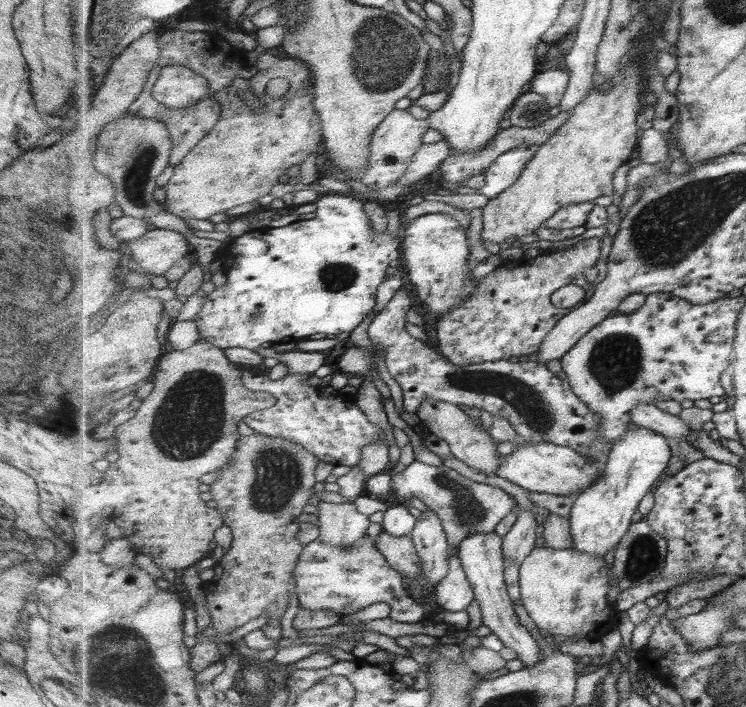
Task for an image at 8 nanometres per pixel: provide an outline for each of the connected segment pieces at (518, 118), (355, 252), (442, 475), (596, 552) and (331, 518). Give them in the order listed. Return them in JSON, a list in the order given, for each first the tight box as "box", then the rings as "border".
[{"box":[509,90,553,128],"border":[[[532,90],[519,97],[509,112],[509,122],[519,128],[535,128],[553,117],[547,100]]]},{"box":[195,193,402,350],"border":[[[331,193],[330,195],[319,195],[316,201],[316,217],[312,220],[295,221],[291,226],[282,226],[277,228],[258,228],[246,231],[240,237],[235,238],[228,243],[229,254],[225,256],[225,262],[222,264],[222,270],[226,274],[227,281],[221,287],[215,287],[214,291],[205,295],[204,303],[200,311],[195,315],[195,322],[198,324],[200,335],[208,343],[214,344],[223,350],[228,348],[246,348],[257,350],[259,346],[276,343],[296,342],[302,339],[308,339],[313,334],[341,334],[341,332],[353,332],[359,326],[370,312],[378,306],[378,286],[389,276],[387,268],[391,266],[393,260],[402,257],[402,227],[401,233],[396,237],[391,236],[388,231],[377,234],[374,231],[373,224],[369,221],[369,216],[363,210],[364,200],[358,195]]]},{"box":[392,460,516,548],"border":[[[417,460],[393,475],[392,494],[407,500],[413,496],[435,511],[441,517],[449,544],[456,548],[469,535],[493,532],[516,509],[515,498],[497,486],[473,482],[447,466],[431,466]]]},{"box":[570,427,673,557],"border":[[[639,427],[627,431],[613,445],[608,461],[603,464],[602,477],[591,488],[582,491],[570,514],[570,531],[573,535],[573,549],[591,556],[604,557],[622,543],[630,530],[633,516],[639,512],[639,502],[657,482],[663,478],[665,468],[673,456],[670,440],[651,430]]]},{"box":[319,501,369,548],"border":[[[319,501],[320,537],[323,544],[351,548],[367,535],[369,516],[359,512],[353,502],[331,503]]]}]

